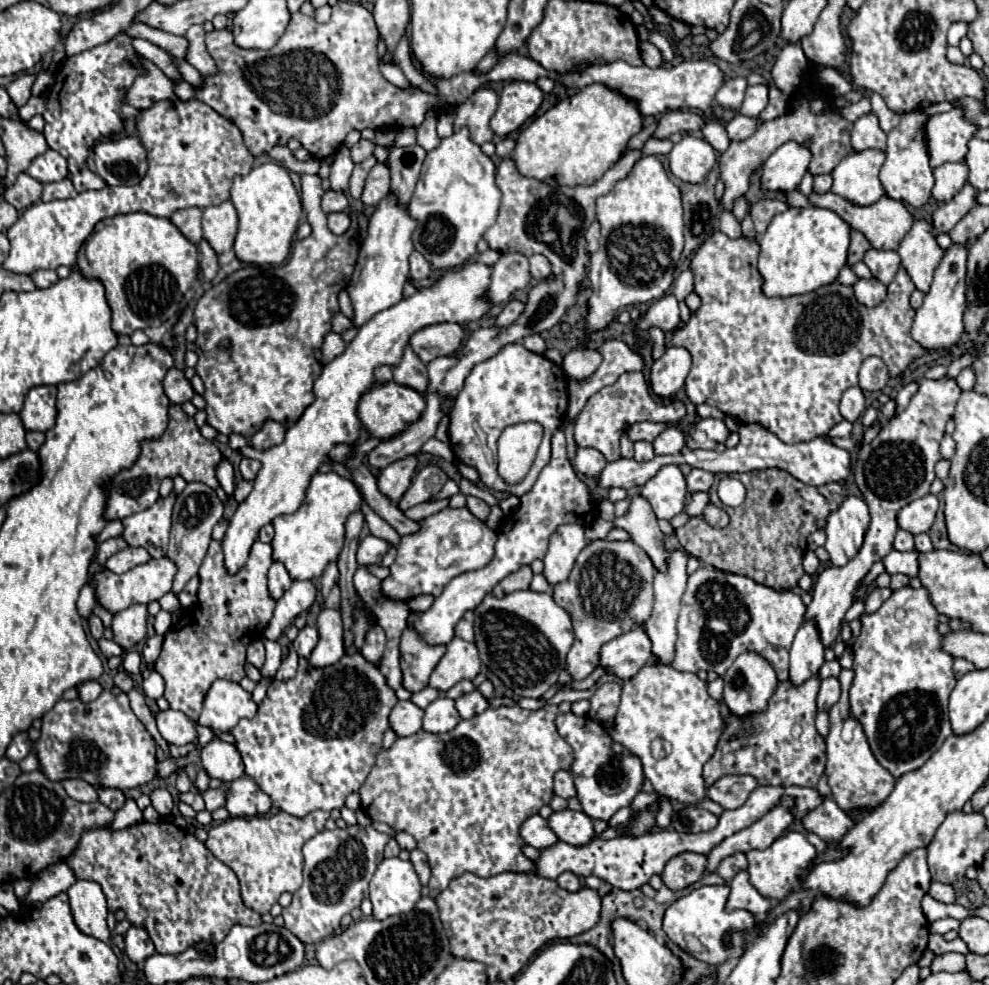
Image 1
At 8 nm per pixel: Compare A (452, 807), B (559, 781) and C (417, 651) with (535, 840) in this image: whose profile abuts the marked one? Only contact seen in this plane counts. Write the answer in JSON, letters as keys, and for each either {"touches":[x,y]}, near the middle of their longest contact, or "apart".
{"A":{"touches":[521,824]},"B":"apart","C":"apart"}

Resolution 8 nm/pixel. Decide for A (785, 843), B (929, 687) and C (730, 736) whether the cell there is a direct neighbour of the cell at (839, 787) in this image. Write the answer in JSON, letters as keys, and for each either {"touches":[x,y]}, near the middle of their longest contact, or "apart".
{"A":"apart","B":{"touches":[882,765]},"C":{"touches":[825,755]}}

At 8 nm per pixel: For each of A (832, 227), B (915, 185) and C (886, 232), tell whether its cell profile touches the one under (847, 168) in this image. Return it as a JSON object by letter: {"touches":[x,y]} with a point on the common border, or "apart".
{"A":"apart","B":{"touches":[879,173]},"C":{"touches":[854,202]}}

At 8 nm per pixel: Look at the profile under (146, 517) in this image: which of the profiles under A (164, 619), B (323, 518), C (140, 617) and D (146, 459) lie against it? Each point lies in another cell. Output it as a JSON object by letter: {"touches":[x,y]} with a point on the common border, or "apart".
{"A":"apart","B":"apart","C":"apart","D":{"touches":[143,510]}}

